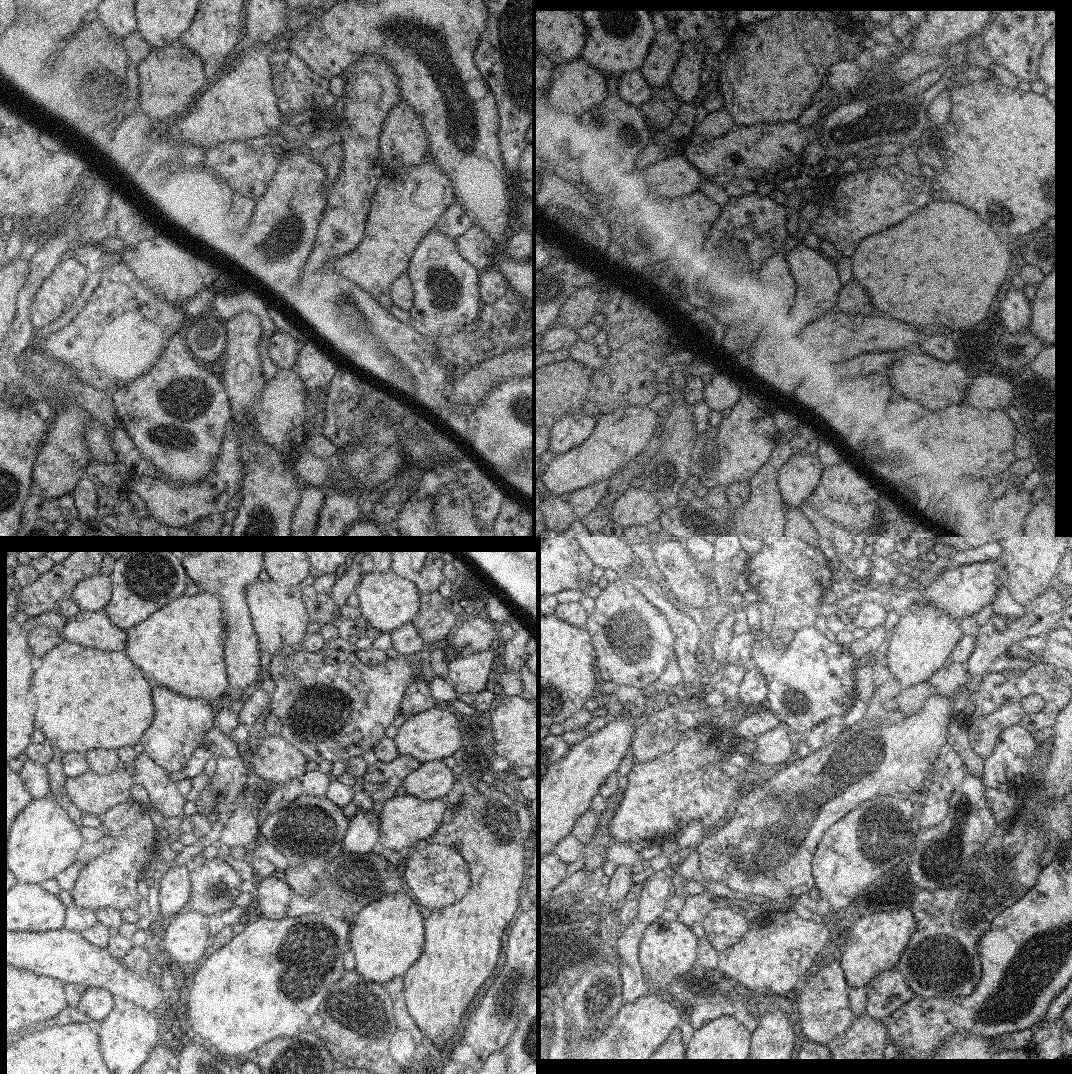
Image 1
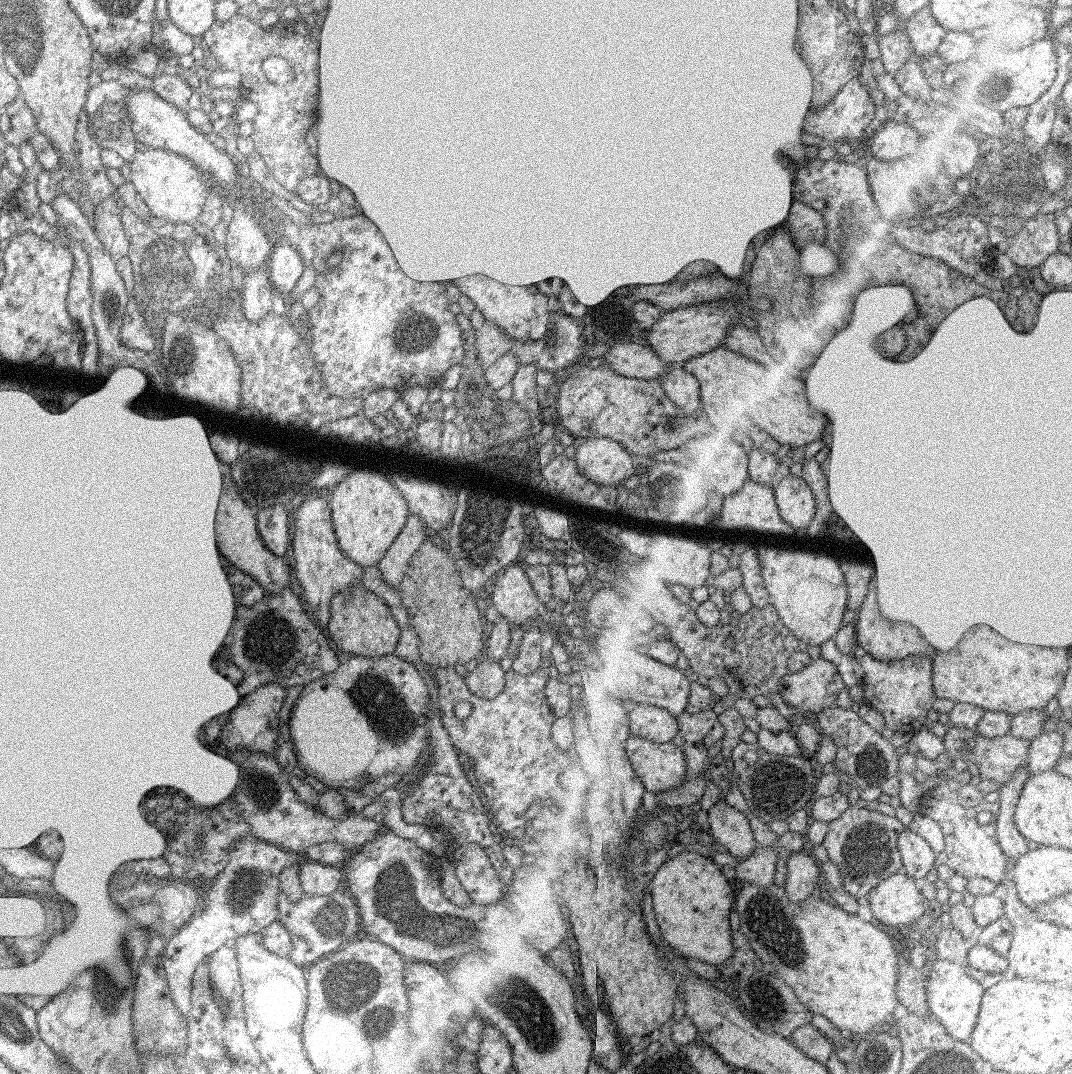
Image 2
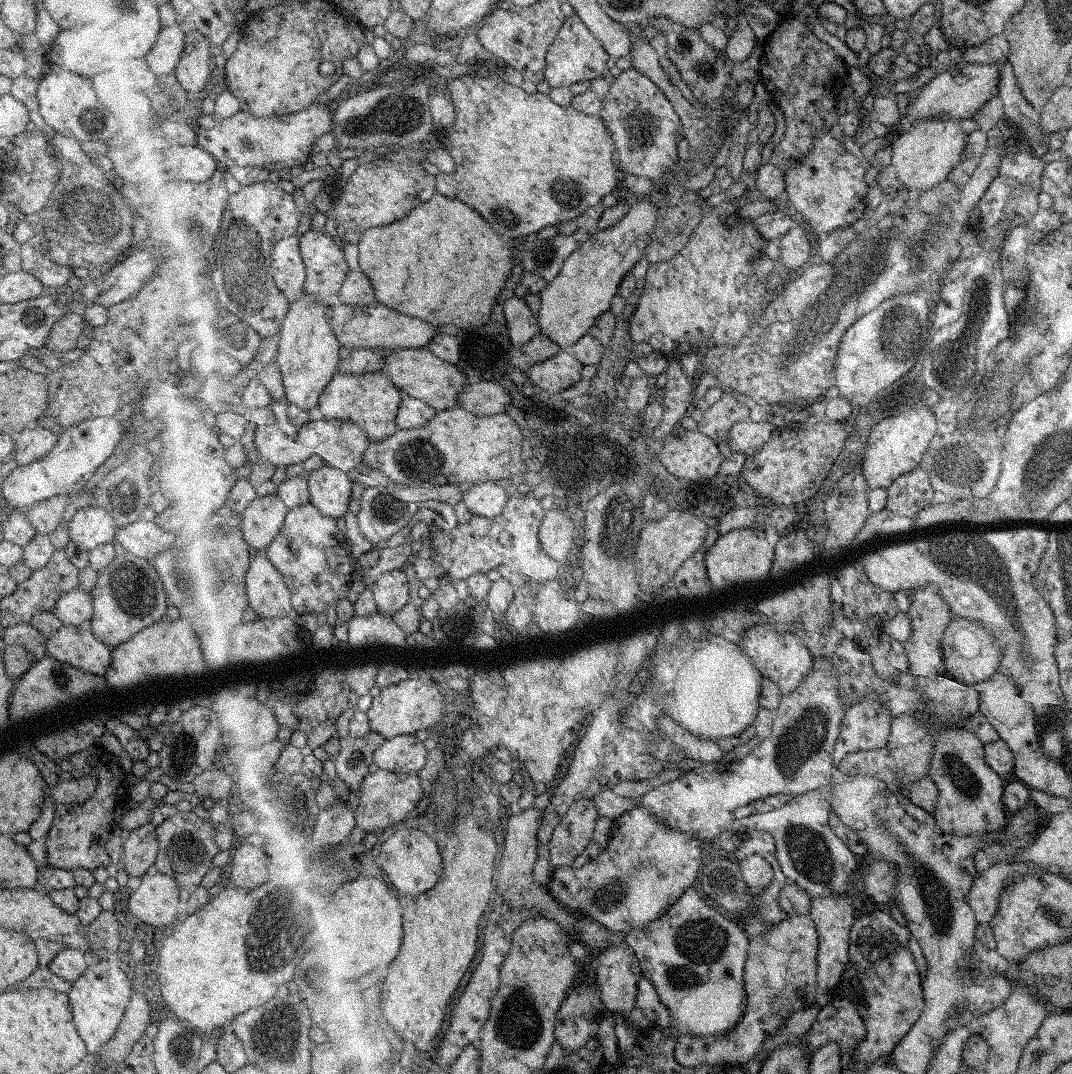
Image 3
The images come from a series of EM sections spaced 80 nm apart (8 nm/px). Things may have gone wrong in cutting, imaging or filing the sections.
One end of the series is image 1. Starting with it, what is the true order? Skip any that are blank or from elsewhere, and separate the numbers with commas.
1, 3, 2

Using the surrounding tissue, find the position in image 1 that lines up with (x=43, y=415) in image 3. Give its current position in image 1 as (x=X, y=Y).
(x=584, y=407)

